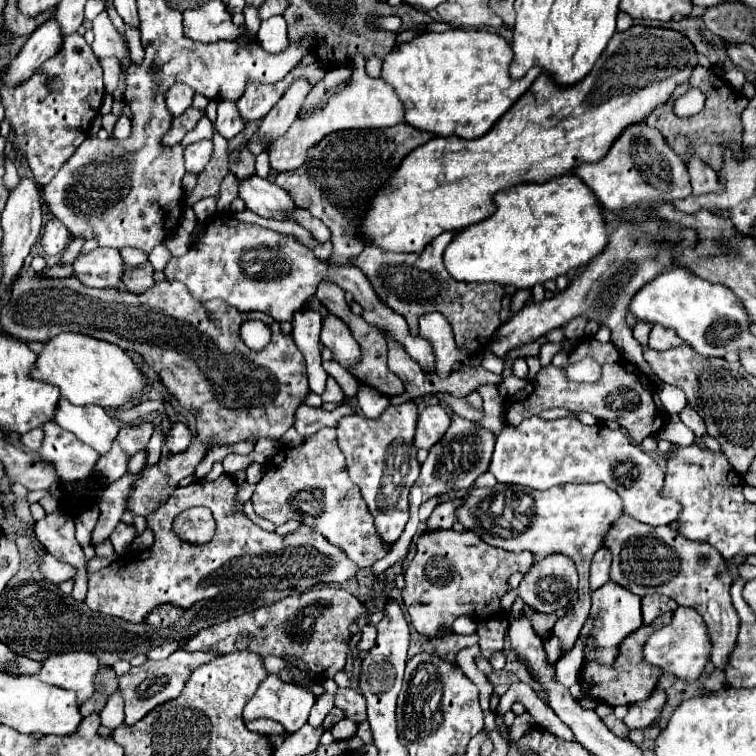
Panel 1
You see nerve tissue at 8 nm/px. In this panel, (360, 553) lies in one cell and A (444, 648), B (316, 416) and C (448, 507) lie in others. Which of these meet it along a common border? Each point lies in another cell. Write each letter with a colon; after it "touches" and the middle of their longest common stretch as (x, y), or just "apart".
A: apart
B: touches (319, 429)
C: apart

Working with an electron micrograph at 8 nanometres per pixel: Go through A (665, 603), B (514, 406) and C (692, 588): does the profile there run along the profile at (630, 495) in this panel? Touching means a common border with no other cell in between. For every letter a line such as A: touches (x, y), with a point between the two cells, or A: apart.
A: apart
B: touches (521, 421)
C: touches (643, 521)

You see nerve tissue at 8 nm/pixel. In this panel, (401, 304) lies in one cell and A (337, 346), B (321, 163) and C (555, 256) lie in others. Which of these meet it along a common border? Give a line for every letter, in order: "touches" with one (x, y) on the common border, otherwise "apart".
A: apart
B: touches (360, 253)
C: touches (459, 279)

